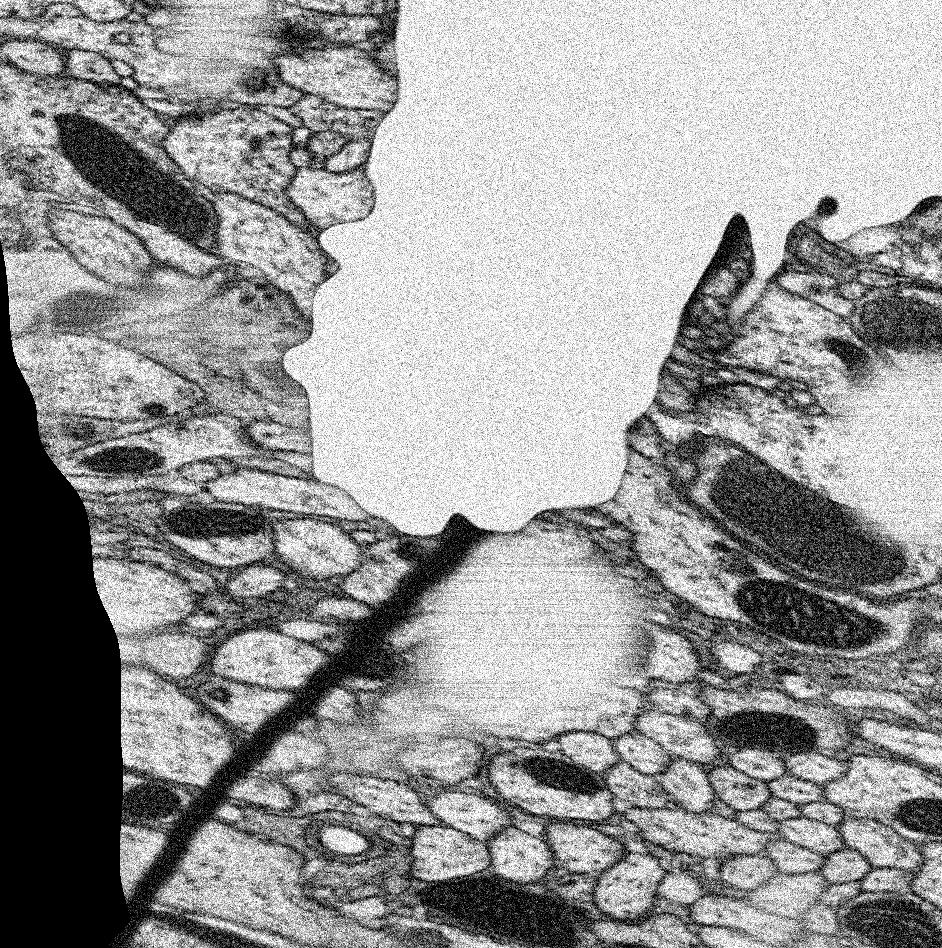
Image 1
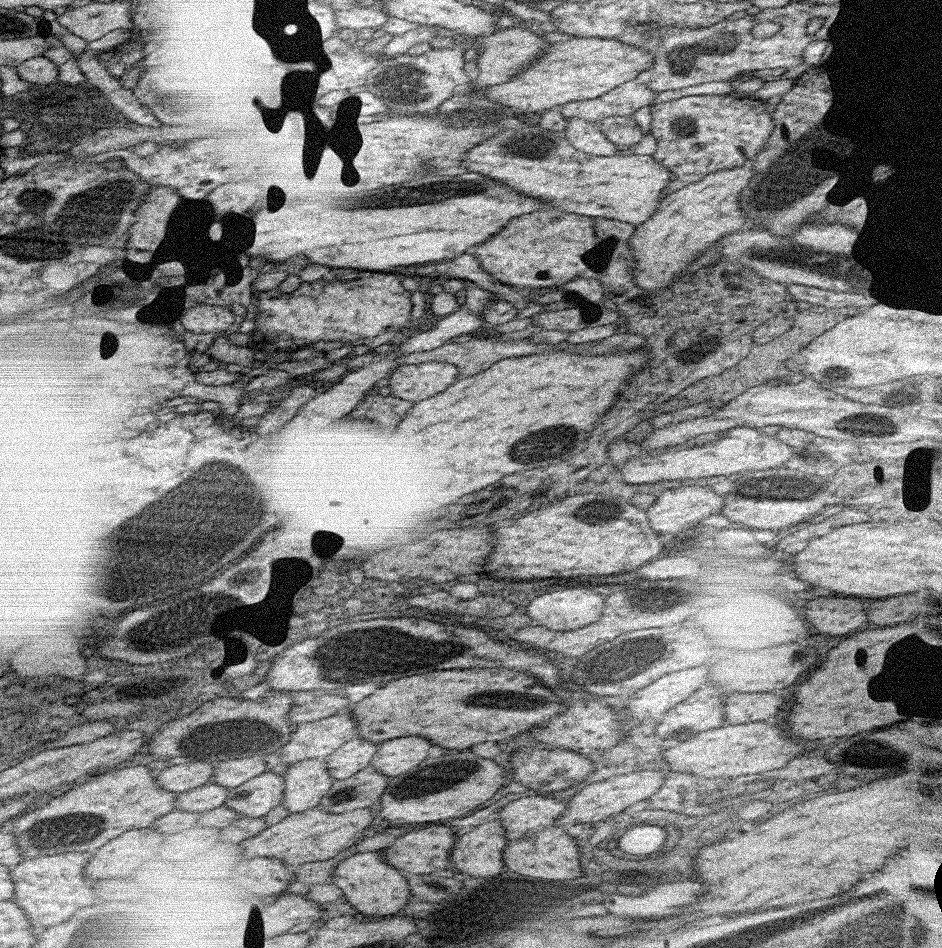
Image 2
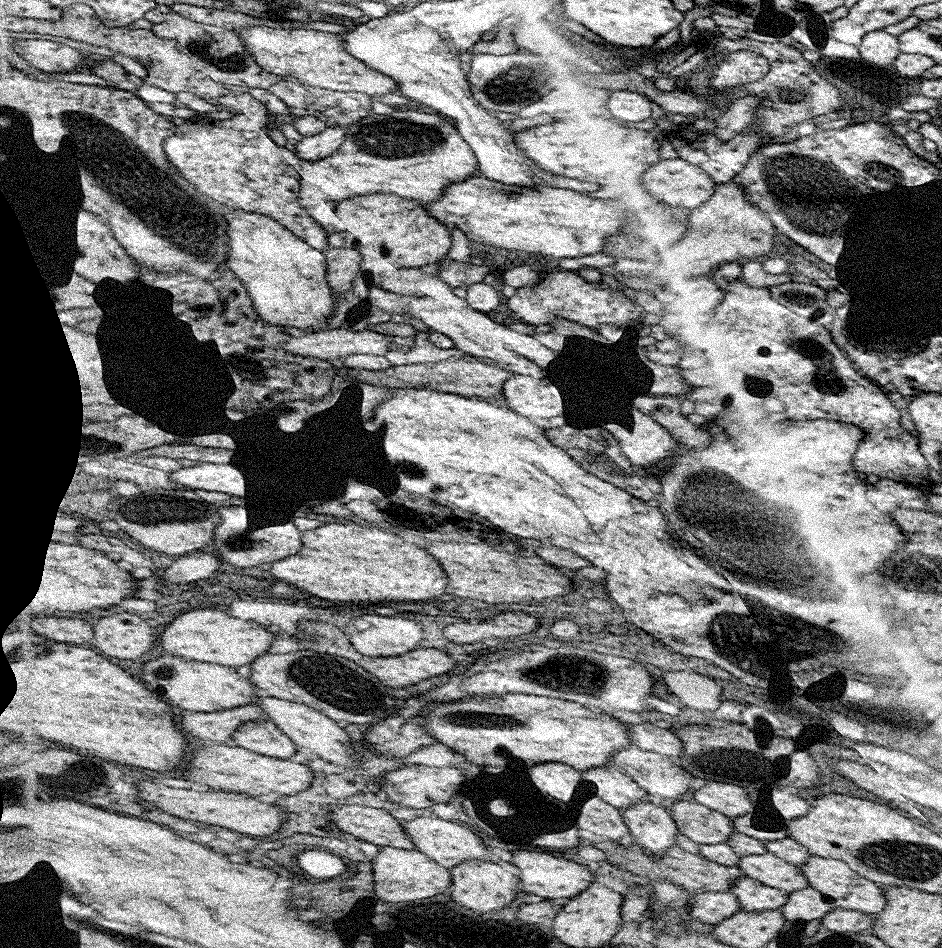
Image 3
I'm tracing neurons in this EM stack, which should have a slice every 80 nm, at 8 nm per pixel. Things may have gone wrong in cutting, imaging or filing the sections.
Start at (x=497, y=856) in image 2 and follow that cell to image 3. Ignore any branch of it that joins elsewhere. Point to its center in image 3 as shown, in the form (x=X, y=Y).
(x=476, y=884)

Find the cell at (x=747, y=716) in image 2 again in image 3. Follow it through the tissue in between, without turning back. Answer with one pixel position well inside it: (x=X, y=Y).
(x=216, y=727)

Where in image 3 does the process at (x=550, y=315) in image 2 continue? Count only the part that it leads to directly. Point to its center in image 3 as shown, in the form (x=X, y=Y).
(x=327, y=344)

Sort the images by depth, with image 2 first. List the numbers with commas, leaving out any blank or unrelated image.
2, 1, 3

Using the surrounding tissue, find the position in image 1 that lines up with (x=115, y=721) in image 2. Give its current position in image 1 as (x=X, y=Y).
(x=873, y=708)

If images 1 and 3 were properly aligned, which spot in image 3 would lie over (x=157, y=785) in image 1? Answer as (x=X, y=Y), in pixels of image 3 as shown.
(x=87, y=762)

